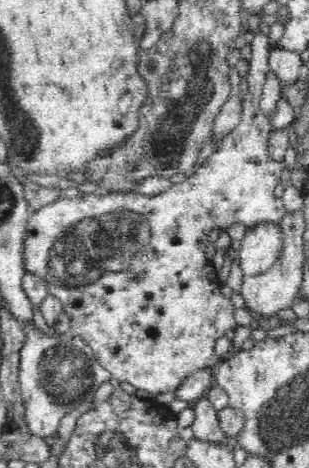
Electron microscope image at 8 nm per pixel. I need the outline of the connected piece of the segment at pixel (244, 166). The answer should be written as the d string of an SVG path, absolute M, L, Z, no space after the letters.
M256 31L251 41L252 56L250 59L247 81L248 89L243 101L243 115L239 125L233 128L227 135L224 135L217 143L218 150L207 157L205 165L194 171L193 176L185 178L182 183L172 183L169 189L163 190L159 195L141 195L132 191L113 192L111 194L101 194L100 192L82 194L75 198L60 198L49 205L43 206L32 212L28 217L25 228L24 239L24 268L26 273L43 279L46 290L62 303L65 313L71 318L71 333L82 339L91 349L98 363L108 372L113 379L119 382L129 383L136 389L147 391L155 396L160 393L176 393L179 387L189 378L191 373L203 367L212 367L219 361L214 347L215 341L223 337L229 329L235 329L236 309L232 302L225 295L221 294L220 288L215 287L215 280L209 287L189 287L189 283L197 283L201 279L207 279L207 273L203 269L205 261L205 249L209 245L209 233L211 231L224 232L225 229L233 227L235 223L241 223L246 228L253 227L257 223L279 224L281 219L287 215L288 211L283 204L283 199L275 195L275 187L280 182L281 172L287 167L286 163L277 162L269 155L269 137L272 132L272 125L269 118L261 109L261 99L263 99L263 87L267 81L267 75L271 72L269 68L269 55L271 55L270 38Z

